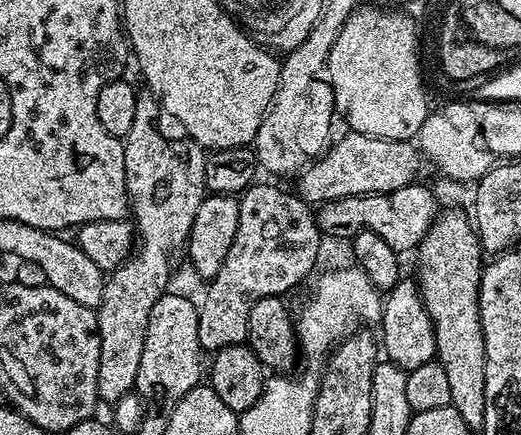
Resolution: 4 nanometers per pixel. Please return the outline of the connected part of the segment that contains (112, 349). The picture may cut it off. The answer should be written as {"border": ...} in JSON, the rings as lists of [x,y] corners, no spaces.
{"border":[[[143,92],[138,97],[133,128],[129,128],[123,142],[127,200],[133,229],[137,235],[137,245],[116,270],[106,275],[101,304],[97,308],[101,340],[101,360],[97,364],[97,392],[99,401],[103,404],[114,404],[135,389],[137,368],[141,368],[141,352],[145,348],[145,332],[149,328],[149,312],[153,304],[157,304],[159,297],[169,290],[167,277],[171,274],[171,249],[174,246],[182,247],[191,235],[193,216],[197,216],[197,208],[201,208],[207,185],[205,168],[208,155],[203,147],[192,142],[190,138],[181,136],[175,118],[164,114],[162,106],[151,93]]]}

